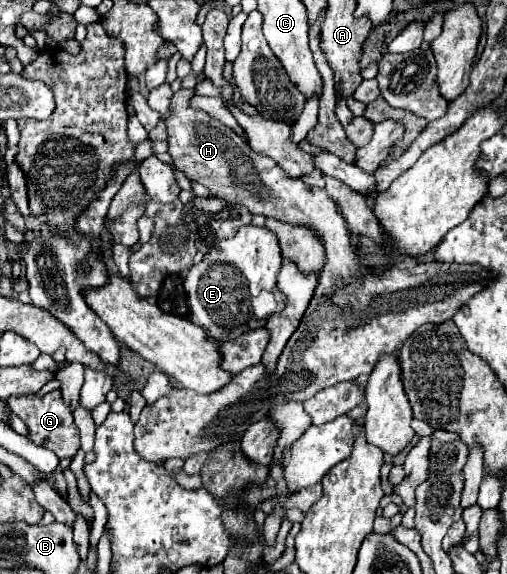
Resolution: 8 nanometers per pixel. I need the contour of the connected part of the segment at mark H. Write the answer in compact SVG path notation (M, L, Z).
M183 89L171 99L171 117L165 123L175 167L191 181L203 183L219 199L245 205L251 213L313 227L325 243L327 261L315 297L273 371L267 371L267 367L259 363L233 375L225 387L209 395L177 387L159 401L143 407L135 425L135 451L151 463L213 451L221 443L241 439L247 427L267 417L277 403L307 401L319 389L369 375L381 353L395 353L403 341L425 323L451 319L459 305L467 303L491 281L491 275L479 265L437 261L419 263L409 269L395 265L383 273L363 271L345 219L337 213L329 193L289 177L271 157L255 153L231 127L191 107L195 95L195 89Z

